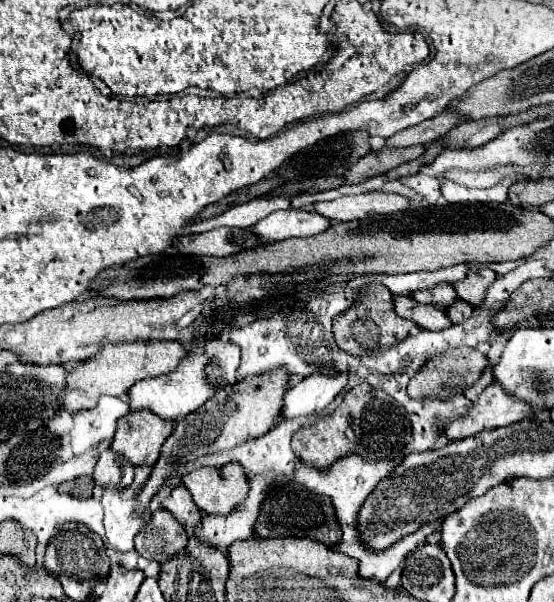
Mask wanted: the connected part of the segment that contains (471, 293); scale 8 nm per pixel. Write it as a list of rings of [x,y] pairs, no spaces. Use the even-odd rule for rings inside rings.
[[[483,267],[483,269],[469,271],[467,279],[455,283],[453,287],[455,287],[457,295],[459,295],[463,301],[467,301],[467,303],[473,305],[473,307],[481,307],[481,305],[483,305],[483,299],[485,299],[485,293],[487,293],[489,285],[491,285],[495,279],[497,279],[497,275],[495,275],[491,269]]]

